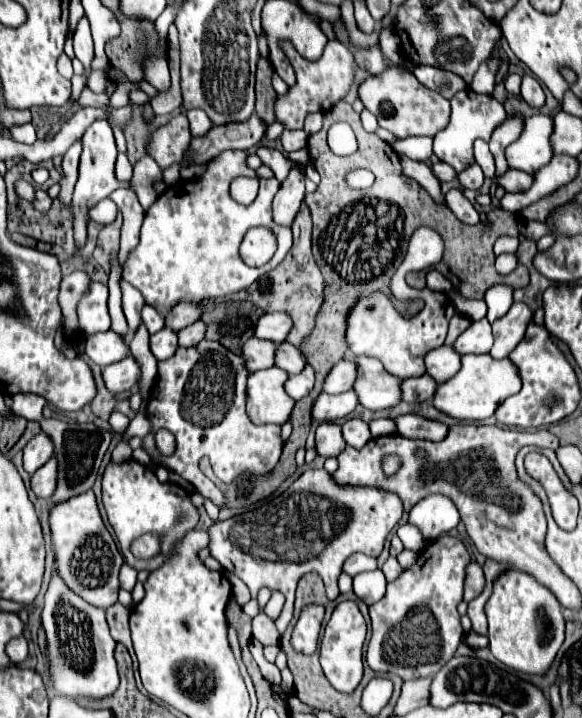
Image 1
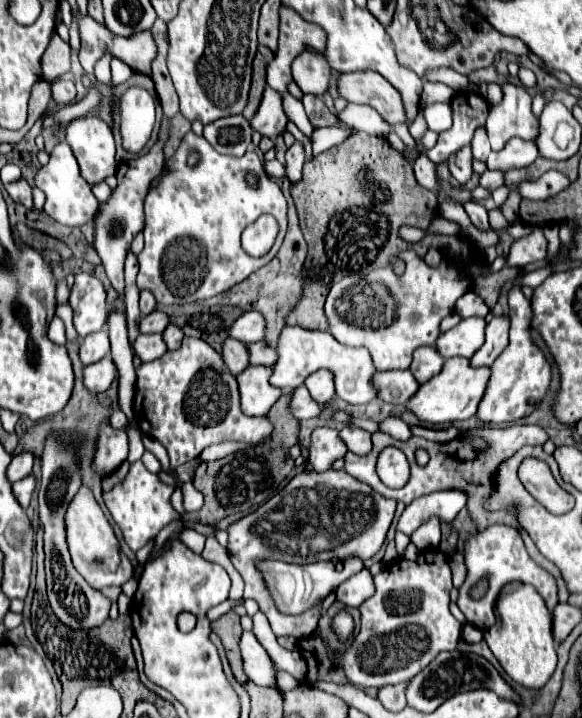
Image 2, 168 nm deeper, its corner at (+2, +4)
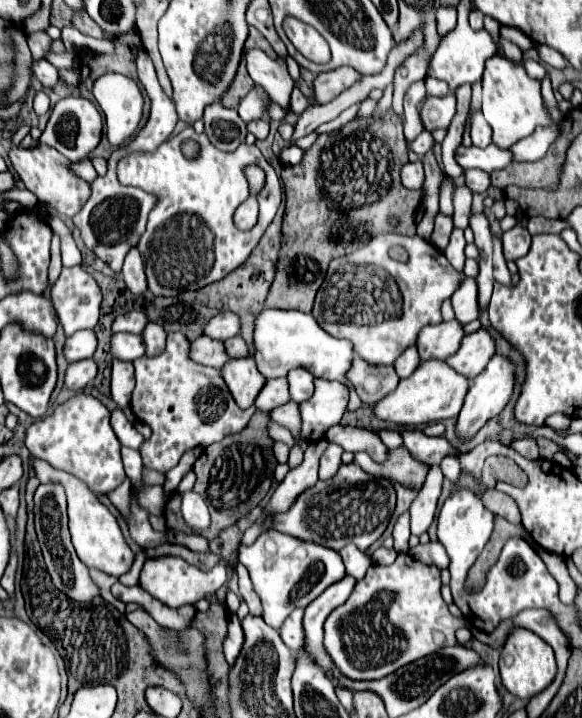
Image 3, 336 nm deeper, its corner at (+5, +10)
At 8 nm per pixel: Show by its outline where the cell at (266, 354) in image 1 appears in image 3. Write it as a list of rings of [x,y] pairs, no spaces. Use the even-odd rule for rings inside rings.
[[[201,335],[191,343],[191,359],[215,369],[221,369],[231,357],[227,355],[223,341],[213,341],[211,337]]]

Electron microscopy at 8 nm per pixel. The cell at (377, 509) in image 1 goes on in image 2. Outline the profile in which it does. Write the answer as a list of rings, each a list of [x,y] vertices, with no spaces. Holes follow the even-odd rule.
[[[346,471],[326,473],[298,473],[278,495],[258,507],[254,513],[242,517],[228,527],[230,545],[228,553],[234,567],[244,579],[244,599],[254,599],[260,611],[268,617],[276,635],[294,635],[298,639],[310,637],[318,625],[320,603],[304,615],[280,615],[260,573],[256,571],[256,559],[284,559],[288,563],[314,563],[328,559],[358,557],[362,561],[376,555],[386,539],[386,531],[394,519],[396,499],[388,499],[376,493],[370,485],[354,479]],[[304,541],[304,557],[302,557]]]

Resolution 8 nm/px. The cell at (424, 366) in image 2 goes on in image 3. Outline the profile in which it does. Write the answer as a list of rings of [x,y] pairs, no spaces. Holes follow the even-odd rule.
[[[411,345],[411,347],[405,349],[403,355],[395,361],[395,371],[397,371],[397,375],[399,375],[401,379],[405,379],[405,377],[409,377],[409,375],[419,367],[419,363],[421,363],[421,357],[419,357],[419,353],[417,353],[417,347]]]

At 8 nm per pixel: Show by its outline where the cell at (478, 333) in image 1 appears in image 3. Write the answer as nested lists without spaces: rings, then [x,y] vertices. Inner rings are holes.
[[[451,319],[451,321],[439,323],[439,325],[423,327],[415,345],[419,347],[423,361],[447,359],[453,353],[457,353],[463,337],[465,337],[463,323],[459,323],[457,319]]]

